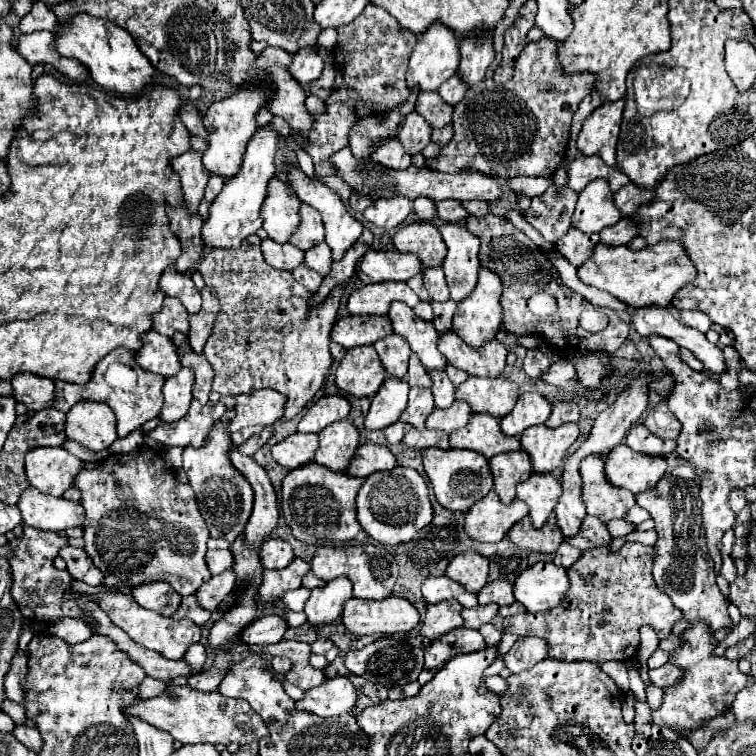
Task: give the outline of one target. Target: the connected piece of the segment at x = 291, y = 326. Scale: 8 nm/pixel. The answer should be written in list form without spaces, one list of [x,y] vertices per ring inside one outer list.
[[[258,235],[246,237],[236,253],[210,249],[198,263],[198,273],[220,301],[212,335],[204,347],[204,355],[214,369],[212,391],[239,395],[263,388],[275,389],[288,395],[284,421],[296,417],[322,387],[332,365],[328,349],[330,331],[344,293],[330,297],[326,305],[310,313],[308,301],[312,295],[294,281],[290,271],[270,269],[264,263]]]

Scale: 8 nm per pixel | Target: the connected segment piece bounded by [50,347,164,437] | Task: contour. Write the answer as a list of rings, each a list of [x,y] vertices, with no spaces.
[[[116,347],[104,359],[100,359],[88,383],[74,385],[64,381],[54,381],[54,385],[56,385],[56,397],[50,407],[56,407],[62,413],[68,413],[80,401],[102,401],[110,405],[116,415],[118,437],[126,437],[130,431],[140,429],[142,423],[154,419],[158,415],[158,409],[162,409],[164,377],[158,377],[156,373],[142,373],[142,369],[134,365],[132,351],[126,347]]]

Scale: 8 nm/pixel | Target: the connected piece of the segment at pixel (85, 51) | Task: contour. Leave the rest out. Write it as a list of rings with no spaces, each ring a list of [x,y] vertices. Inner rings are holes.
[[[76,13],[64,23],[56,23],[54,31],[56,49],[62,57],[74,57],[82,61],[82,65],[88,69],[90,79],[108,91],[120,93],[120,95],[136,95],[142,91],[144,85],[154,81],[154,67],[150,61],[142,55],[142,51],[134,45],[134,39],[124,29],[118,29],[112,21],[92,17],[88,13]]]

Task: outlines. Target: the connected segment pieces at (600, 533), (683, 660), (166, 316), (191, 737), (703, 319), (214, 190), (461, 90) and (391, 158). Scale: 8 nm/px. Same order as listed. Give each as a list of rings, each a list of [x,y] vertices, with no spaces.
[[[586,517],[582,521],[582,527],[576,535],[568,537],[566,539],[570,545],[586,551],[586,549],[592,549],[592,547],[598,547],[598,545],[608,545],[612,541],[606,525],[594,517]]]
[[[706,625],[690,627],[684,633],[684,641],[686,645],[678,653],[672,653],[670,661],[686,669],[686,675],[678,685],[664,689],[664,703],[658,711],[652,713],[652,717],[654,717],[654,723],[664,727],[698,729],[702,723],[728,711],[728,705],[732,705],[736,693],[746,687],[746,675],[740,673],[738,661],[730,661],[726,657],[724,659],[714,657],[710,653],[716,645],[716,639],[706,629]]]
[[[166,297],[162,309],[152,315],[152,329],[166,337],[172,337],[176,331],[186,335],[188,333],[188,313],[184,305],[174,297]]]
[[[186,685],[170,687],[166,693],[136,701],[124,709],[126,715],[136,715],[156,729],[170,733],[180,743],[212,743],[212,745],[228,745],[228,743],[254,743],[262,737],[268,737],[270,731],[266,729],[264,721],[254,713],[246,699],[232,699],[224,697],[218,691],[198,693],[196,689],[186,689]]]
[[[678,309],[678,317],[684,325],[692,327],[692,329],[698,329],[702,333],[706,333],[712,325],[710,317],[706,317],[702,311],[690,311],[690,309]]]
[[[212,173],[212,175],[210,175],[210,181],[208,181],[208,187],[206,187],[206,193],[204,193],[202,201],[200,201],[200,209],[198,209],[198,213],[200,213],[204,219],[208,217],[208,207],[210,207],[210,203],[214,201],[214,197],[220,193],[222,187],[224,187],[224,177],[220,177],[218,173]]]
[[[454,75],[454,77],[450,77],[450,81],[442,83],[442,87],[438,89],[438,93],[440,93],[440,97],[444,99],[444,103],[448,103],[448,105],[454,107],[458,101],[462,101],[466,89],[468,89],[468,87],[462,85],[462,81],[458,79],[458,75]]]
[[[388,139],[388,141],[380,141],[374,149],[372,149],[372,159],[378,161],[380,165],[386,165],[390,169],[406,169],[412,165],[410,155],[402,149],[398,139]]]

